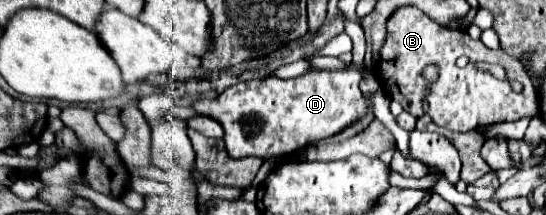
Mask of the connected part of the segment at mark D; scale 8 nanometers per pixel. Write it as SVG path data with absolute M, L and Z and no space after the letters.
M352 63L340 71L306 71L294 79L254 79L226 89L214 99L198 99L192 109L212 117L224 127L224 141L230 157L278 157L304 145L332 137L360 119L366 111L358 83L366 65Z

